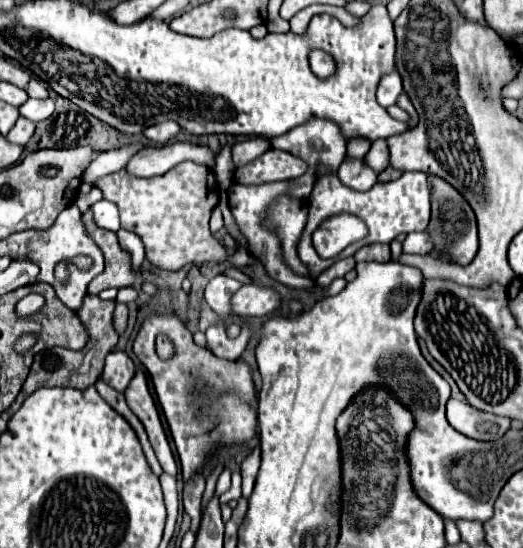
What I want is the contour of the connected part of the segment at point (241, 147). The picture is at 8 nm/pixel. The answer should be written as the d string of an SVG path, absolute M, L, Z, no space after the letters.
M249 138L243 142L237 142L233 146L233 162L235 164L247 164L261 156L267 148L271 148L271 142L267 138Z

